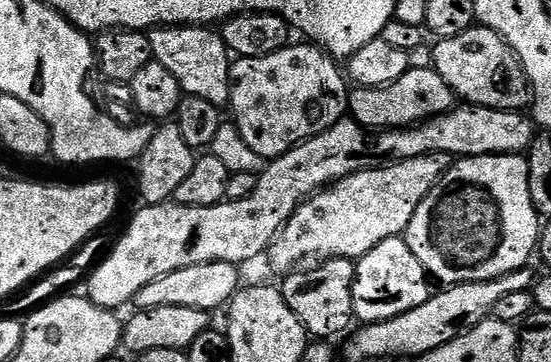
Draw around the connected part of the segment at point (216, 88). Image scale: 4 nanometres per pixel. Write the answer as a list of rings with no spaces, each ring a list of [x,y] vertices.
[[[170,25],[152,28],[148,37],[154,60],[171,69],[185,95],[203,97],[203,101],[222,109],[229,107],[231,52],[220,30],[209,25]]]

